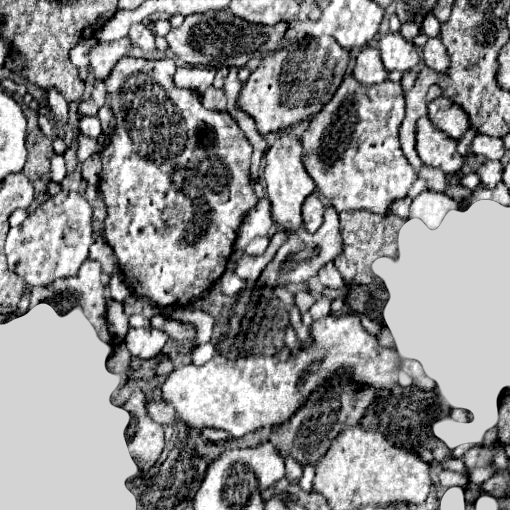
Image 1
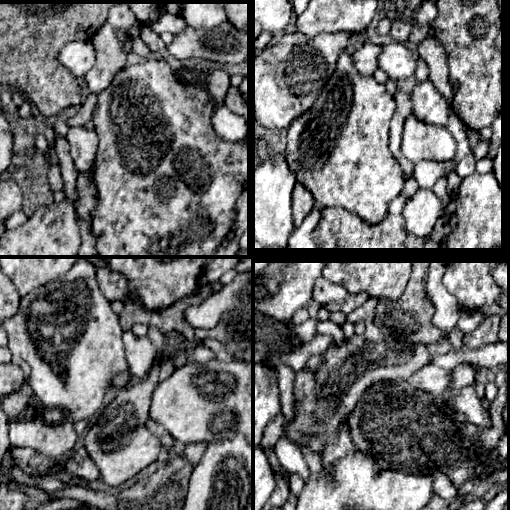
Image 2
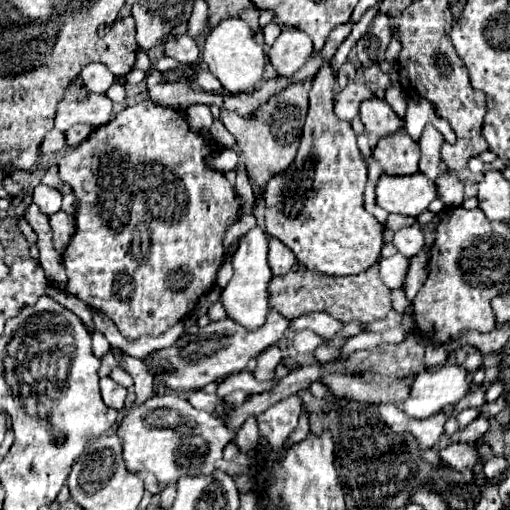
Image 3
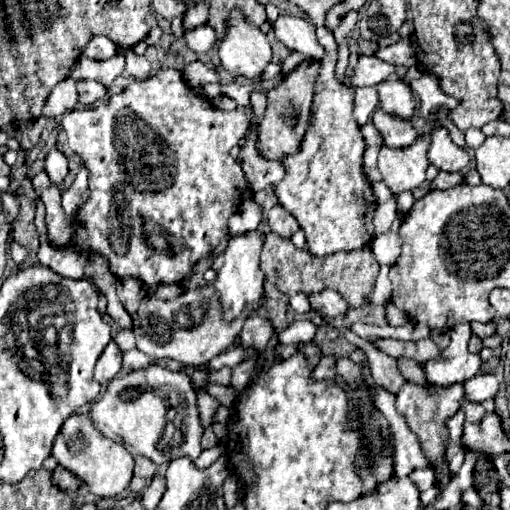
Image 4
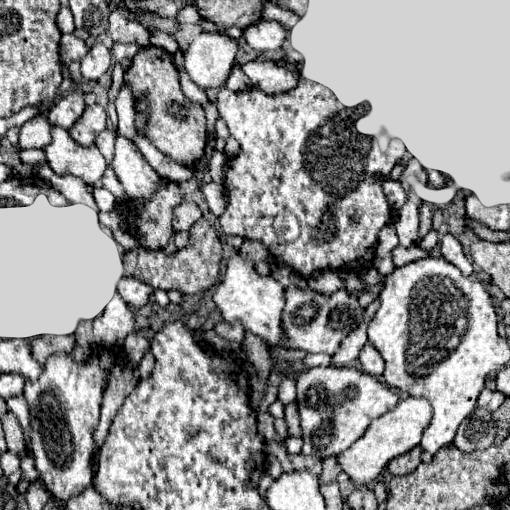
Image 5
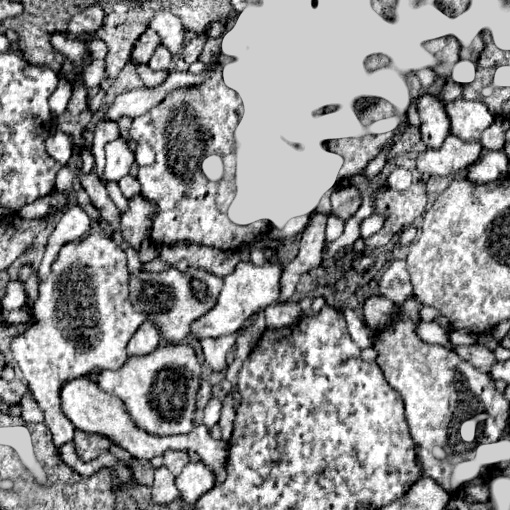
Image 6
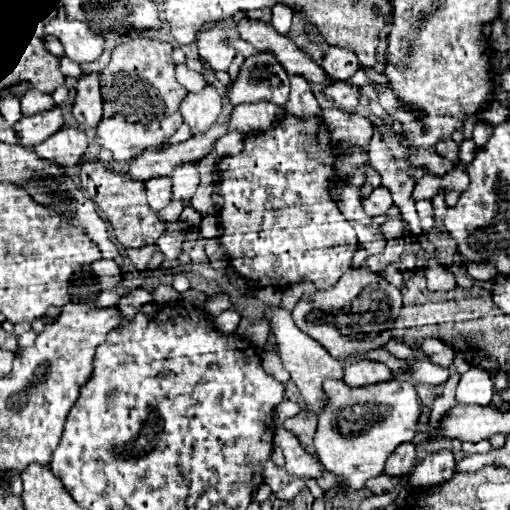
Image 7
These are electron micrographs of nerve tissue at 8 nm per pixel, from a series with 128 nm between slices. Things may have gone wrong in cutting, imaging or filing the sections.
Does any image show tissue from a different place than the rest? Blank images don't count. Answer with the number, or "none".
none

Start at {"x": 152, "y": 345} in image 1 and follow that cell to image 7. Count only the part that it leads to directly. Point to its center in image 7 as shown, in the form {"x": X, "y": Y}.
{"x": 358, "y": 374}

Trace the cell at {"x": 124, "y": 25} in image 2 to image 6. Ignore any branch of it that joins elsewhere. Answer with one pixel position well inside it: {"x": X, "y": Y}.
{"x": 170, "y": 31}

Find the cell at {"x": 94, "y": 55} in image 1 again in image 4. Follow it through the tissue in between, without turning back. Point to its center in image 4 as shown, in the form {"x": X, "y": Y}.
{"x": 89, "y": 92}

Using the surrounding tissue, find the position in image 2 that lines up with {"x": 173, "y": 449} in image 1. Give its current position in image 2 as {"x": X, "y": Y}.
{"x": 169, "y": 453}

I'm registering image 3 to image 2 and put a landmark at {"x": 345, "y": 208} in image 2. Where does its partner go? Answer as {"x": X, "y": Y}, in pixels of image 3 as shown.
{"x": 324, "y": 257}

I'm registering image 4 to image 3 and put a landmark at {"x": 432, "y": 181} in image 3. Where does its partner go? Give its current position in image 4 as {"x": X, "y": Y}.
{"x": 434, "y": 151}

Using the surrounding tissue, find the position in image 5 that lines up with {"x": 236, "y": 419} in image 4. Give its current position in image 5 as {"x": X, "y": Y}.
{"x": 241, "y": 416}

